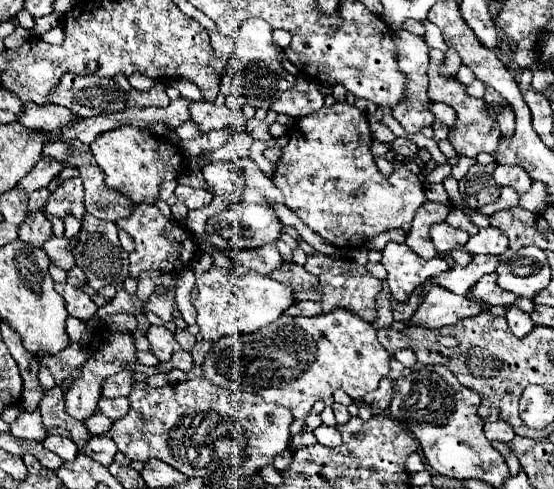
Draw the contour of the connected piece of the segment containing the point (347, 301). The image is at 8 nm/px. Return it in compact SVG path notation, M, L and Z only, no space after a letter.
M310 254L304 266L308 272L312 272L318 282L320 282L320 292L322 292L322 312L330 312L336 308L344 308L350 310L354 314L358 314L360 318L364 318L366 322L376 322L378 318L378 310L376 310L376 298L382 290L382 282L372 276L364 266L356 264L354 260L340 260L340 258L332 258L326 254Z

